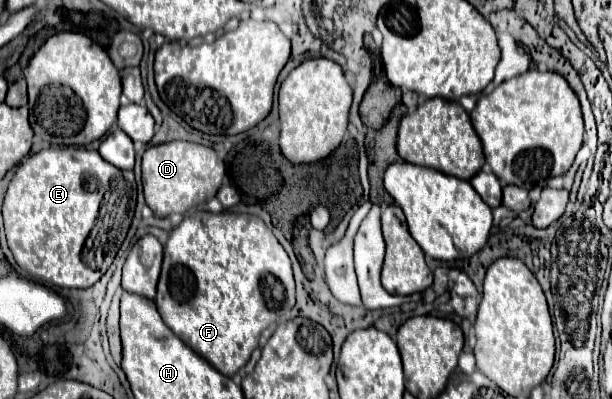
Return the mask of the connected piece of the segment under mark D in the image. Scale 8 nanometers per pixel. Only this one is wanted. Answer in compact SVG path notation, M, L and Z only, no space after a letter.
M167 142L151 146L143 154L143 194L147 206L159 218L175 212L187 212L193 206L205 204L221 188L225 164L213 148L193 142Z

